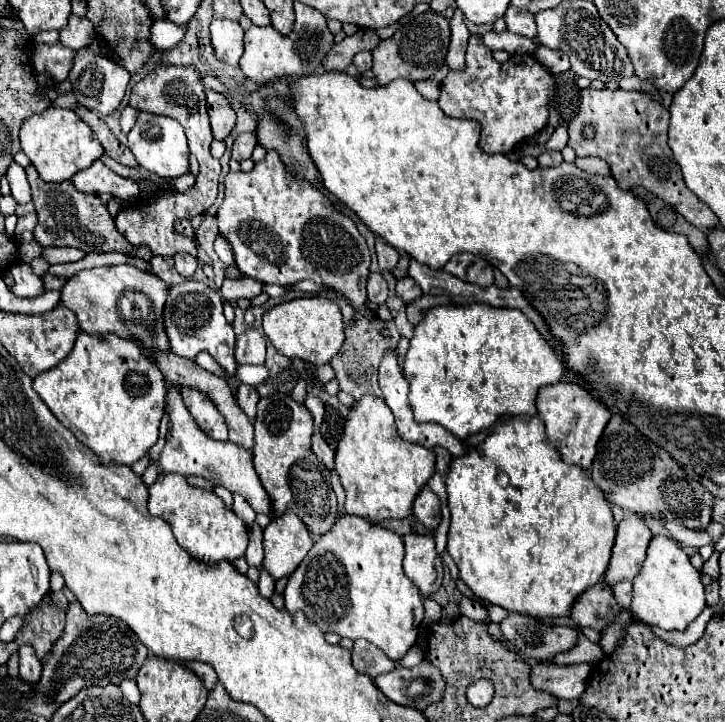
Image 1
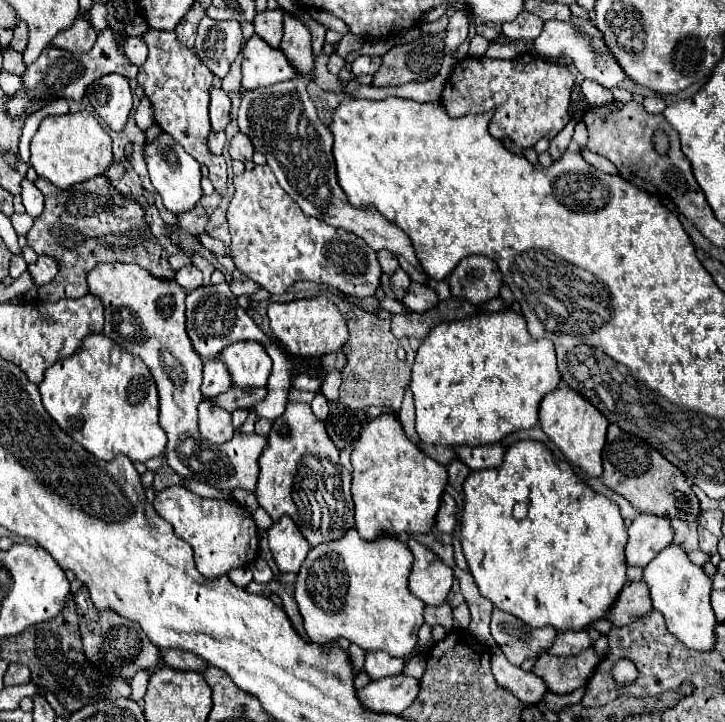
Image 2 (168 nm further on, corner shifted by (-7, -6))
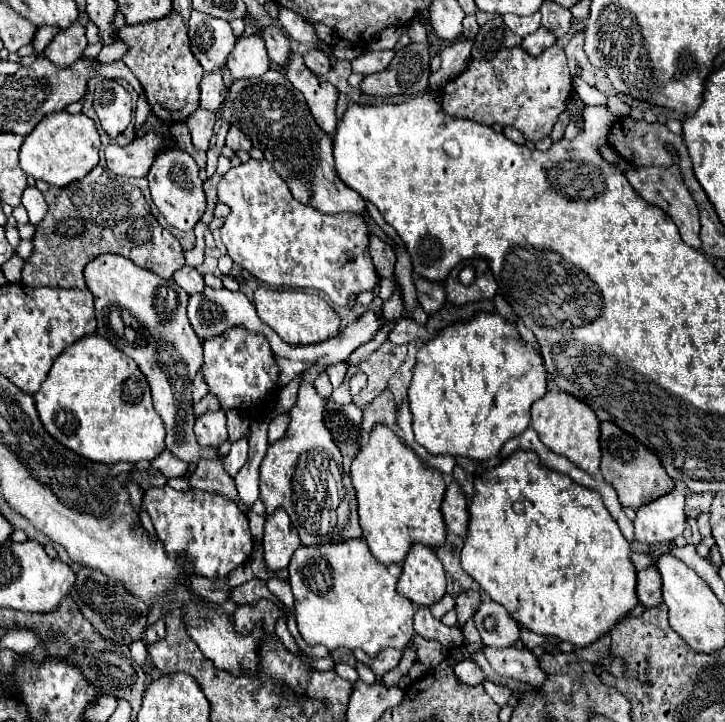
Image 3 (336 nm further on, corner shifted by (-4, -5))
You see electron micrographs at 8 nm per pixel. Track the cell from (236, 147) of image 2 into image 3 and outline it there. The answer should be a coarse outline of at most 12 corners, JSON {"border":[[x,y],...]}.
{"border":[[230,126],[226,146],[234,152],[250,150],[252,142],[236,126]]}

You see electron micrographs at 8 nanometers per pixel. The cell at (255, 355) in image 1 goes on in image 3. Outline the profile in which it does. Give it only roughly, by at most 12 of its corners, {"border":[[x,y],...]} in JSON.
{"border":[[258,332],[202,342],[200,374],[222,412],[258,418],[278,364]]}

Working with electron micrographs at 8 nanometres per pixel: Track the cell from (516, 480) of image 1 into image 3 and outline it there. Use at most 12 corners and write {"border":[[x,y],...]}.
{"border":[[516,450],[478,476],[462,568],[588,646],[638,604],[596,490]]}

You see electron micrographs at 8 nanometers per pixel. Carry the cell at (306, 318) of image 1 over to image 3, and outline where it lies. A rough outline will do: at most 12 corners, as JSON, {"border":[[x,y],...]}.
{"border":[[256,288],[256,314],[284,342],[336,336],[338,314],[300,290]]}

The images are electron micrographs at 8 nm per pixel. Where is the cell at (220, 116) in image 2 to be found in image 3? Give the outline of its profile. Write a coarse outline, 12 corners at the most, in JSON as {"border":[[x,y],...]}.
{"border":[[222,72],[204,74],[200,106],[218,110],[226,98]]}

